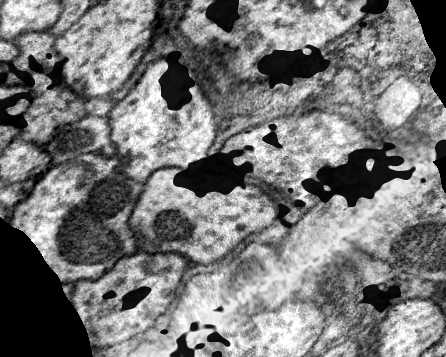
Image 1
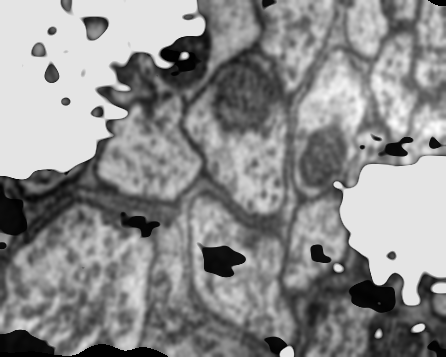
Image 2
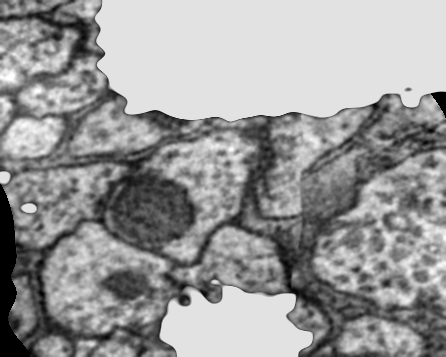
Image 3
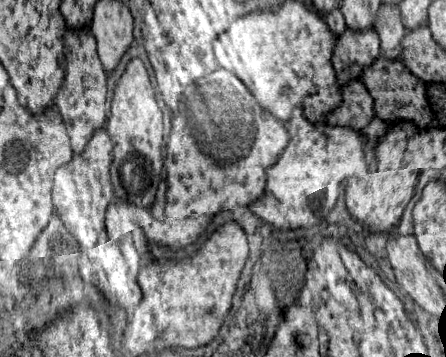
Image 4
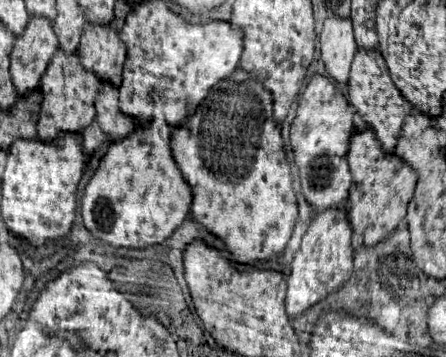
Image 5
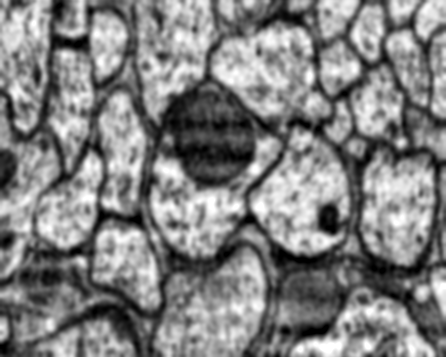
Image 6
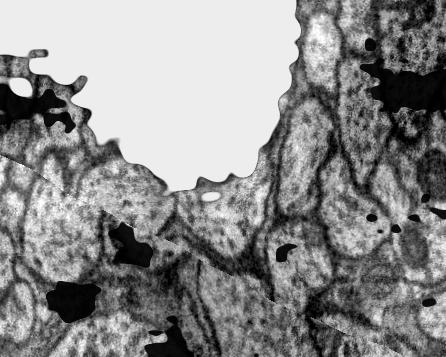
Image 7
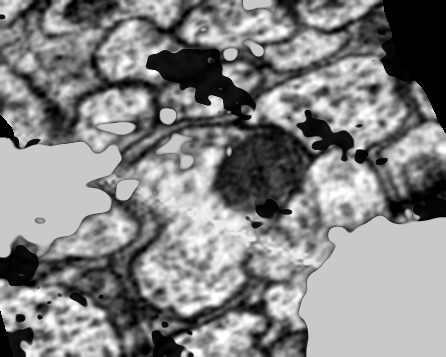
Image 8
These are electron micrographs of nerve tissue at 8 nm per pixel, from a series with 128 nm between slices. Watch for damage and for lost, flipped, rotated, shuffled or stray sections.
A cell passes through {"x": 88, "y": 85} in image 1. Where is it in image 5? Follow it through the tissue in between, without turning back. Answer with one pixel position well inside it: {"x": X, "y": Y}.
{"x": 38, "y": 188}

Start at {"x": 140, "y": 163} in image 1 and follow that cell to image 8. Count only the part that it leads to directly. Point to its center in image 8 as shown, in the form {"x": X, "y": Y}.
{"x": 196, "y": 263}

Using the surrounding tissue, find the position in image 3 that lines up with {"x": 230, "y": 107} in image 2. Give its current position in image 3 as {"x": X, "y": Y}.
{"x": 154, "y": 218}

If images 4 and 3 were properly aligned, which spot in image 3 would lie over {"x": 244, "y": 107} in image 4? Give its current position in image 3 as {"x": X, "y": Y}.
{"x": 156, "y": 233}

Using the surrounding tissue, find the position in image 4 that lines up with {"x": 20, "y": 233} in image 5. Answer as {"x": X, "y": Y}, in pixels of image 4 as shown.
{"x": 388, "y": 235}

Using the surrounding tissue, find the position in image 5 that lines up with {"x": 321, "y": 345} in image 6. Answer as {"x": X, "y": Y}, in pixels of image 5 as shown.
{"x": 135, "y": 334}

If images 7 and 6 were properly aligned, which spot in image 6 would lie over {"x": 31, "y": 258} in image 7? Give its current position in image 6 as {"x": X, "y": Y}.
{"x": 428, "y": 250}

